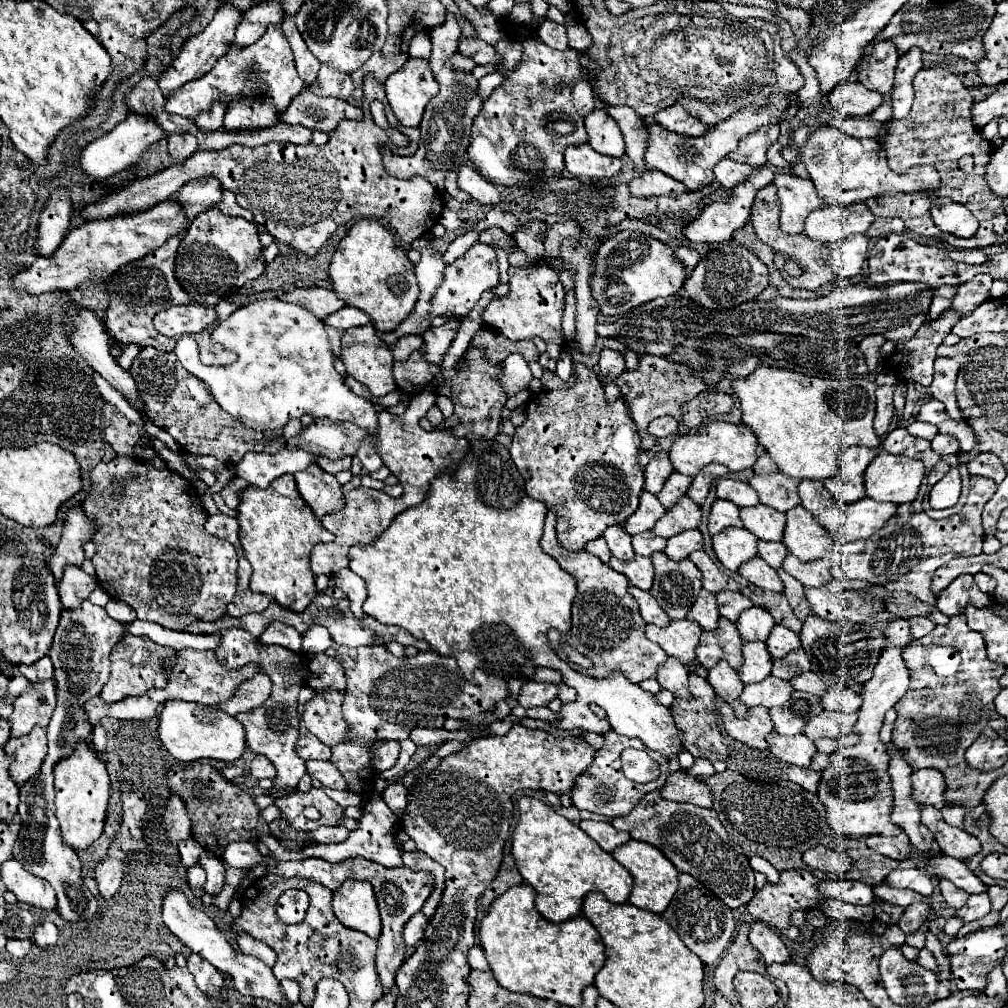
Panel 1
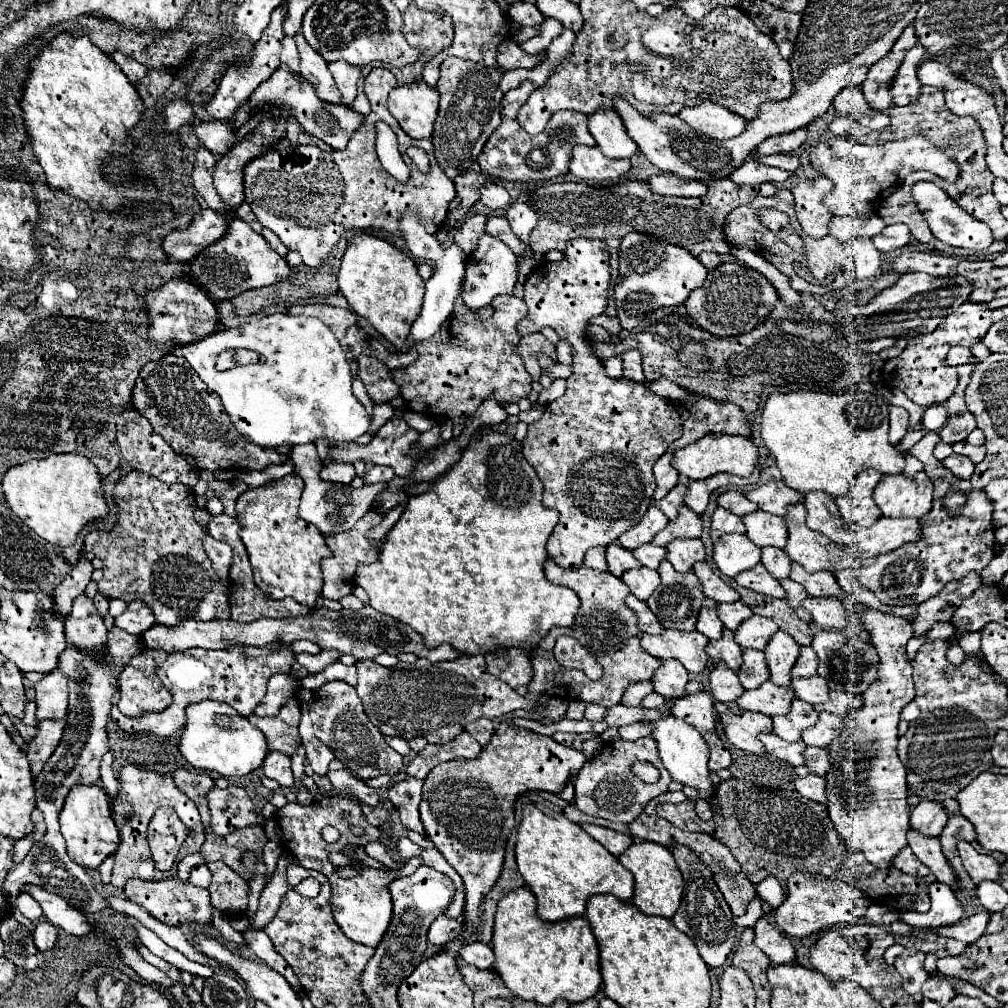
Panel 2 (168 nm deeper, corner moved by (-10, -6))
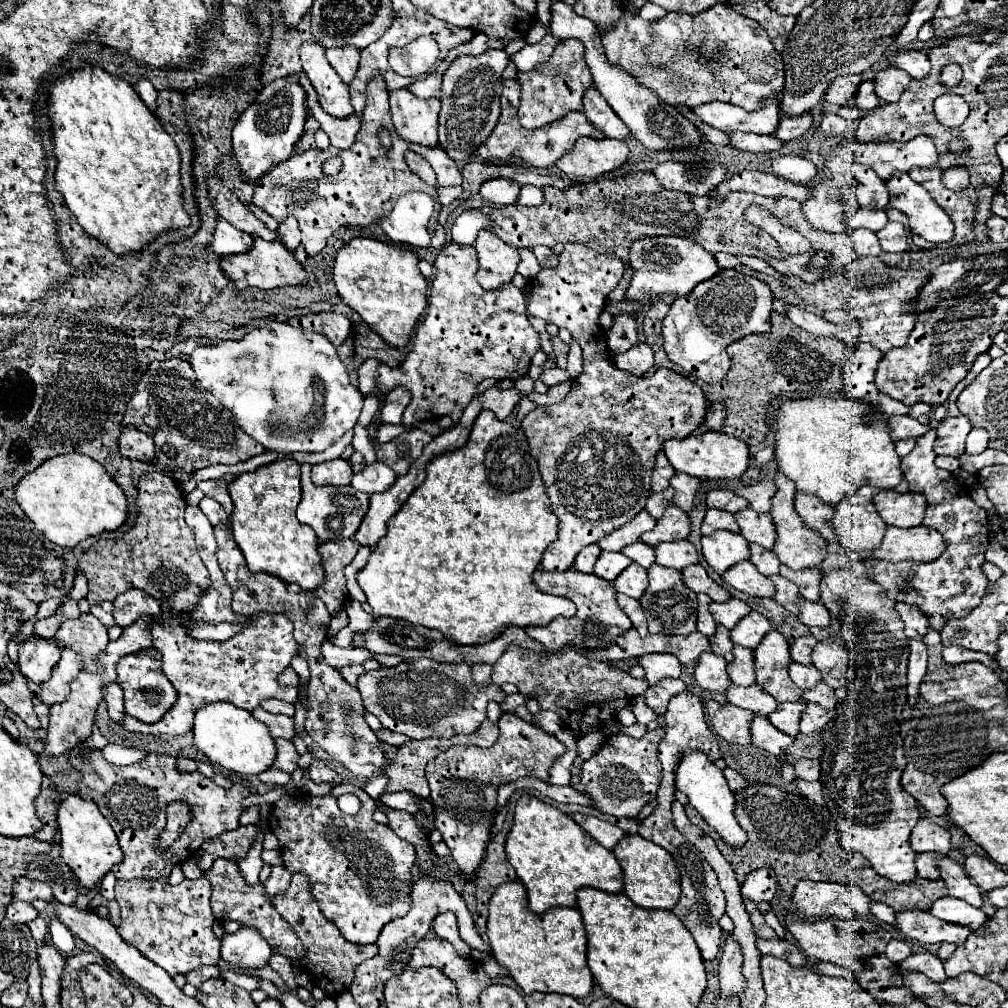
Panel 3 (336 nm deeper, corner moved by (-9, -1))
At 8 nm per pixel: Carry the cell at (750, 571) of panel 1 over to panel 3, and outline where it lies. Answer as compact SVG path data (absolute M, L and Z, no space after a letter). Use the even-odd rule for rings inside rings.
M750 560L738 562L732 568L728 568L722 574L722 580L728 586L732 586L732 588L736 588L740 592L746 592L750 596L766 596L766 598L772 598L774 596L774 584L766 576L762 576L750 564Z

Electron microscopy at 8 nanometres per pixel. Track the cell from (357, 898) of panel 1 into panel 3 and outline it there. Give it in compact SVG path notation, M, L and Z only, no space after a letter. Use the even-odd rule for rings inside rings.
M340 784L340 786L336 786L336 788L334 788L330 794L326 794L326 796L308 796L308 794L280 796L280 800L272 806L270 818L268 818L270 830L272 830L274 836L280 840L280 852L282 852L282 860L284 860L286 870L290 870L292 874L294 874L294 872L300 872L300 874L304 874L304 876L308 878L310 888L312 888L312 894L314 894L314 898L316 898L320 910L322 910L322 914L324 914L330 922L334 922L334 924L338 926L338 930L342 932L342 936L344 936L346 940L350 940L350 942L354 942L354 944L374 944L376 938L378 938L378 934L380 934L380 930L382 930L388 922L392 922L394 918L400 918L402 914L408 914L408 910L410 910L410 884L416 880L416 876L414 876L414 846L412 846L410 842L402 840L390 826L382 826L382 824L374 822L374 818L372 818L374 810L376 810L376 800L370 798L362 788L352 786L352 784ZM346 792L348 792L348 794L356 794L356 796L360 798L360 802L362 802L362 808L360 808L360 812L358 812L356 816L342 814L340 808L338 808L338 802L336 802L336 800L338 800L338 796L342 796L342 794L346 794Z

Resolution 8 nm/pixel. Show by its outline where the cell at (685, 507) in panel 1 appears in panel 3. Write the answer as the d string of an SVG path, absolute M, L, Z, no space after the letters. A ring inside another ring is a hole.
M668 506L666 514L656 522L654 530L642 534L642 542L656 546L660 542L672 542L672 540L686 540L690 534L690 520L684 510L678 506Z

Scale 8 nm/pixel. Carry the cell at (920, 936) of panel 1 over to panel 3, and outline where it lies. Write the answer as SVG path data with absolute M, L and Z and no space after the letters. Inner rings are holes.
M922 952L922 954L914 954L914 956L908 956L906 960L900 962L900 968L910 968L910 970L918 970L922 974L926 974L930 980L934 982L946 982L948 976L942 968L942 960L936 956L936 954L930 954L930 952Z

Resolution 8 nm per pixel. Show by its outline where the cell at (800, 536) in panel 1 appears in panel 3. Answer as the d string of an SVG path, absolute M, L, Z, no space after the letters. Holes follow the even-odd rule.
M778 472L774 478L774 484L778 490L776 490L774 500L772 500L770 516L772 516L772 522L776 526L778 538L776 538L776 544L772 546L772 552L778 556L778 560L782 564L786 564L792 570L804 570L804 568L820 566L822 560L826 558L826 540L816 530L810 530L802 522L802 518L796 514L796 510L794 510L794 494L796 494L794 482L790 478L786 478L782 472Z

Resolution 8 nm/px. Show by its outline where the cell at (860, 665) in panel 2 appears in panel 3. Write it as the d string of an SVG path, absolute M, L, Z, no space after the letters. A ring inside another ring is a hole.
M818 642L812 650L812 666L820 670L822 680L834 690L844 688L850 682L852 676L850 652L844 644Z

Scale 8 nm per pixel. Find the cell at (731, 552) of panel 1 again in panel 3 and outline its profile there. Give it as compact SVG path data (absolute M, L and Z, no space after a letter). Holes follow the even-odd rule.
M714 532L710 536L702 536L702 556L706 564L722 574L734 564L748 560L750 550L748 542L742 538L742 534L732 534L732 532Z

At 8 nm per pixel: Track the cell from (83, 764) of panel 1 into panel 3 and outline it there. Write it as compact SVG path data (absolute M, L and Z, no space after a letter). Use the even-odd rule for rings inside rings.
M70 794L66 800L62 800L58 808L58 824L60 824L60 846L62 846L62 858L78 878L80 886L92 890L106 872L112 870L114 864L122 860L122 850L118 846L118 838L108 824L108 820L100 814L98 806L92 800L82 800L76 794Z

